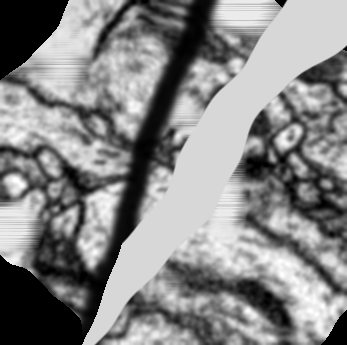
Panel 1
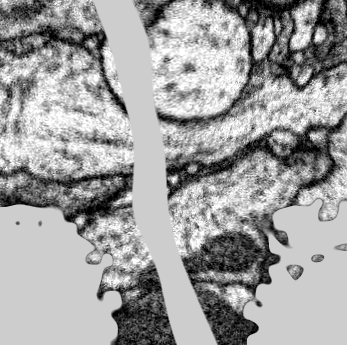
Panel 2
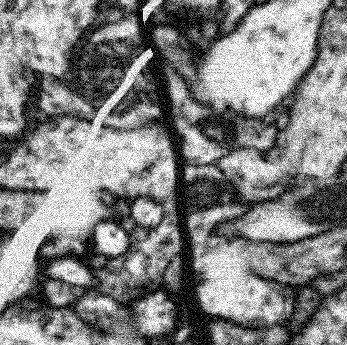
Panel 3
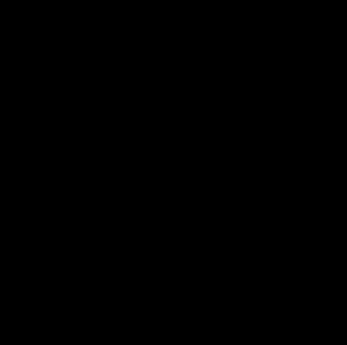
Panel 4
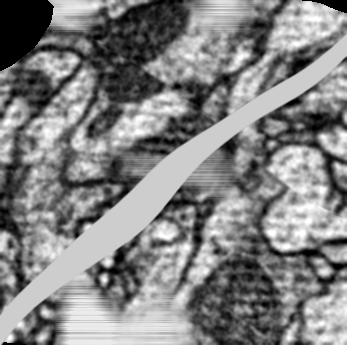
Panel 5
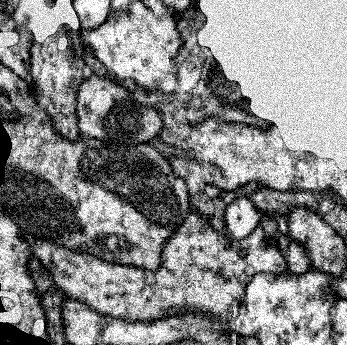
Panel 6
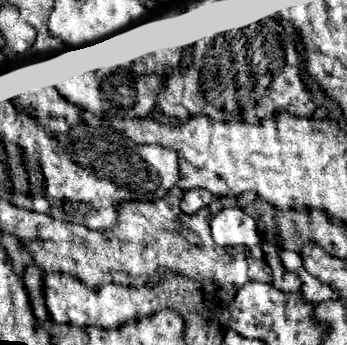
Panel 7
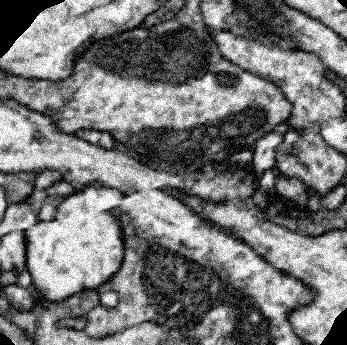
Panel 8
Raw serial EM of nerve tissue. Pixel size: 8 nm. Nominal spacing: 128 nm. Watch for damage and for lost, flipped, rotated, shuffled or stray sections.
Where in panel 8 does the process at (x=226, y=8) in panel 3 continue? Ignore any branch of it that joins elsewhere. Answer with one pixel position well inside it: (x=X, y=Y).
(x=11, y=251)

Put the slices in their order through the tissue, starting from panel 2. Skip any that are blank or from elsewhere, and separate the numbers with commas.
2, 1, 8, 5, 6, 7, 3

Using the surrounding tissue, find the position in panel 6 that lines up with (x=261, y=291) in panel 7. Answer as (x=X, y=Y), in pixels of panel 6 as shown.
(x=261, y=284)

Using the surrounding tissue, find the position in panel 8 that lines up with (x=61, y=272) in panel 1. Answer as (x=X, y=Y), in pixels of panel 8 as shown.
(x=24, y=296)

